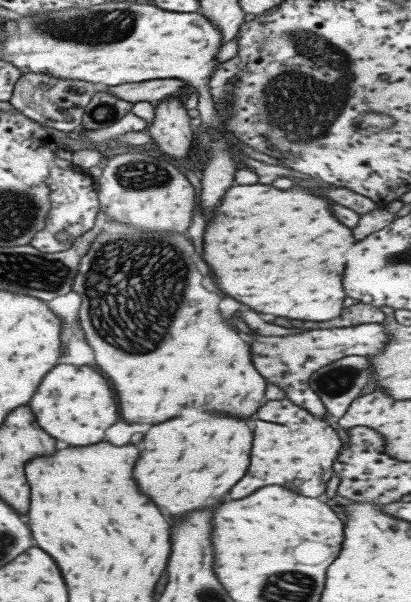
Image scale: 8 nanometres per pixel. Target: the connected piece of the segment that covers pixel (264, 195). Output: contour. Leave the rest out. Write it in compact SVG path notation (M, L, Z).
M259 183L229 187L203 234L203 258L225 296L233 296L255 312L311 322L323 322L339 316L341 302L345 298L341 288L345 268L343 252L351 246L353 236L349 228L333 218L325 198L305 190L277 190L269 184Z

